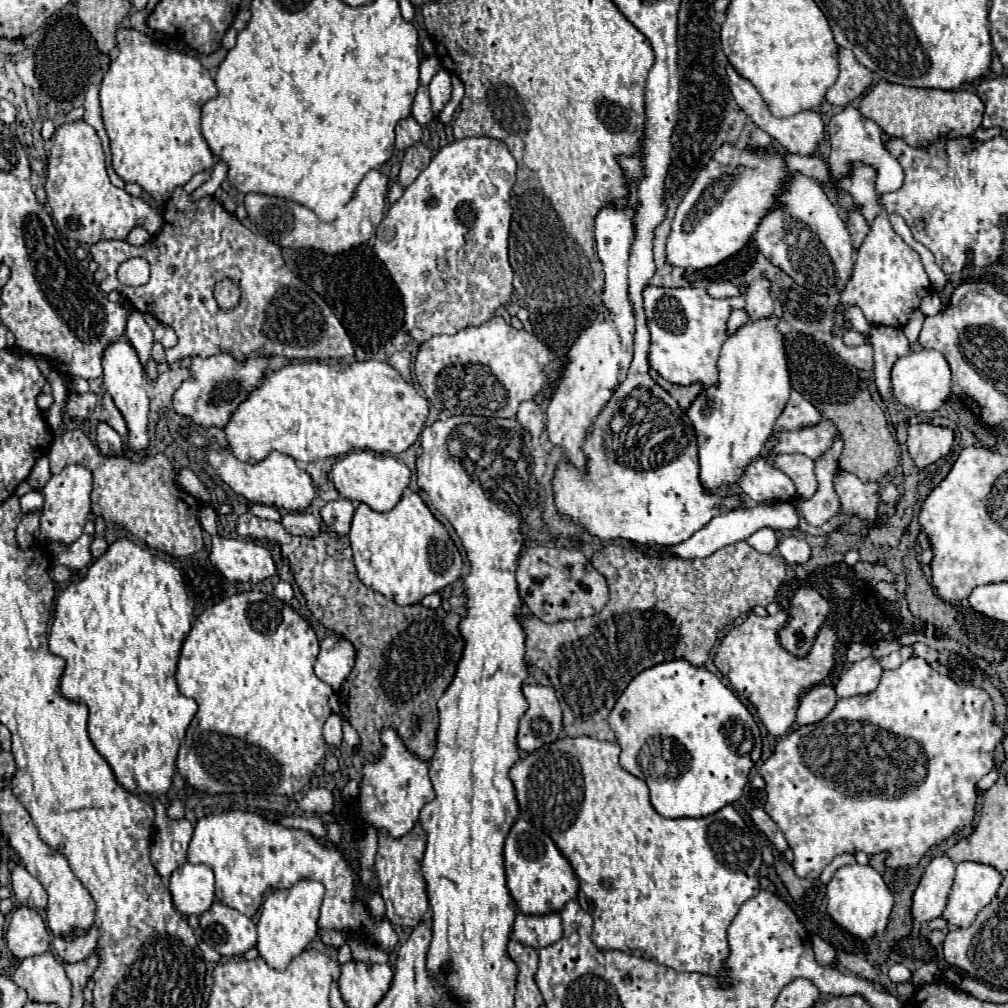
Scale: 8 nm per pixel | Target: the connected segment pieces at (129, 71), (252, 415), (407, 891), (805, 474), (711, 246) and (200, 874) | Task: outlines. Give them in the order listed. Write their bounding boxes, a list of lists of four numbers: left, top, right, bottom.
[[99,28,217,204],[225,360,429,464],[375,826,429,928],[773,454,817,498],[667,144,831,268],[171,864,213,916]]

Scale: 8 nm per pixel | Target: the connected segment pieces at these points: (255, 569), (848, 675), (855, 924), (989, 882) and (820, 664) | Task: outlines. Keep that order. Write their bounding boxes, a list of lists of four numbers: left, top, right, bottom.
[[209,536,277,582],[835,640,901,698],[827,862,895,940],[943,862,1001,928],[715,610,835,736]]

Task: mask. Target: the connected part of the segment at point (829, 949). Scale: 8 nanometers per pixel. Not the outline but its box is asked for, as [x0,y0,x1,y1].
[811,936,835,966]

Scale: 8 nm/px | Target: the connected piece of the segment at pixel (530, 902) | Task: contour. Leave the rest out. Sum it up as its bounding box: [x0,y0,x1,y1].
[505,820,579,914]

